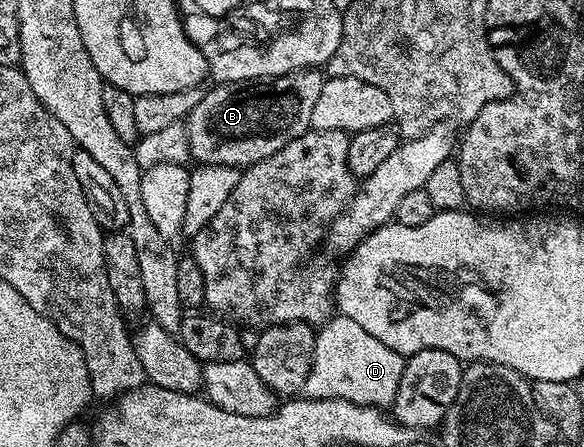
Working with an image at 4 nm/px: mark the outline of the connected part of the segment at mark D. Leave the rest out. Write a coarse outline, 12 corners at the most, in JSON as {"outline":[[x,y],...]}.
{"outline":[[358,322],[317,331],[303,395],[389,407],[405,357]]}

